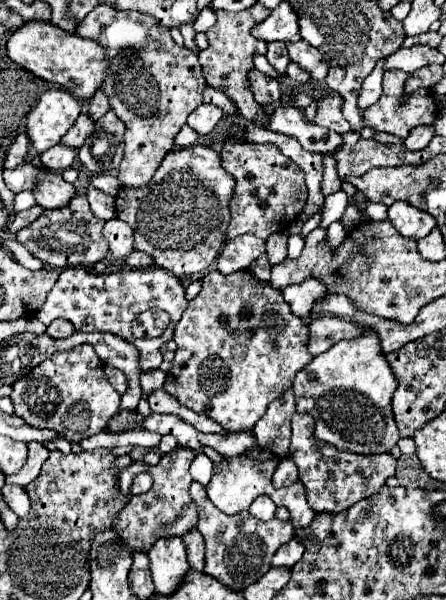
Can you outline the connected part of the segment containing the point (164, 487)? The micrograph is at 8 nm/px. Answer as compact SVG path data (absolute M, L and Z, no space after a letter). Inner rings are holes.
M176 449L168 455L162 455L160 463L154 465L154 467L146 467L144 463L132 463L130 467L126 467L122 471L122 477L128 477L126 483L122 483L122 491L128 491L130 487L130 479L148 469L148 473L152 475L154 479L154 485L148 493L144 495L136 495L136 497L130 497L128 505L116 515L114 523L112 523L112 529L114 533L128 545L128 551L130 553L138 553L138 551L144 551L148 553L148 549L152 549L152 545L160 539L160 537L182 537L184 533L192 531L196 527L196 521L198 521L198 513L196 513L196 505L188 493L190 489L190 483L192 483L192 477L188 473L190 469L190 463L194 459L194 451L190 449Z

